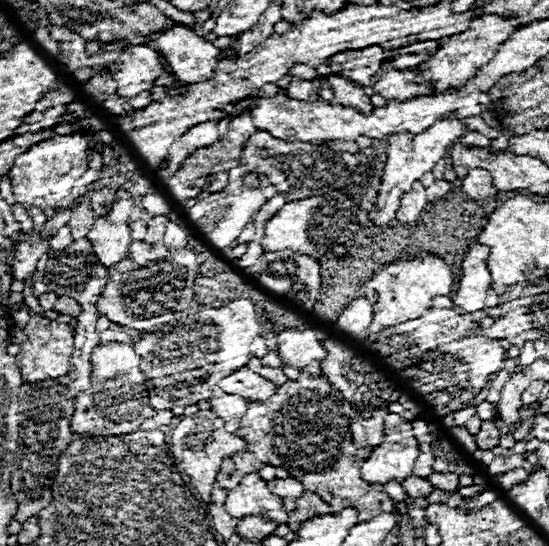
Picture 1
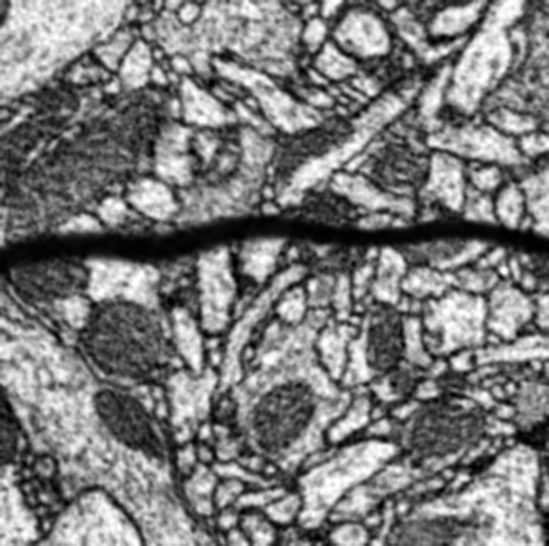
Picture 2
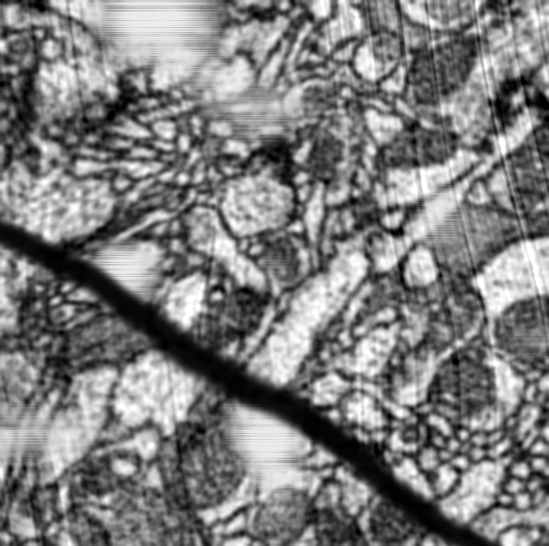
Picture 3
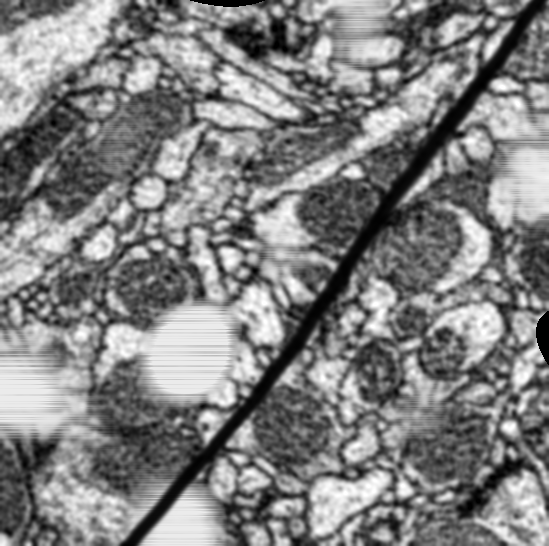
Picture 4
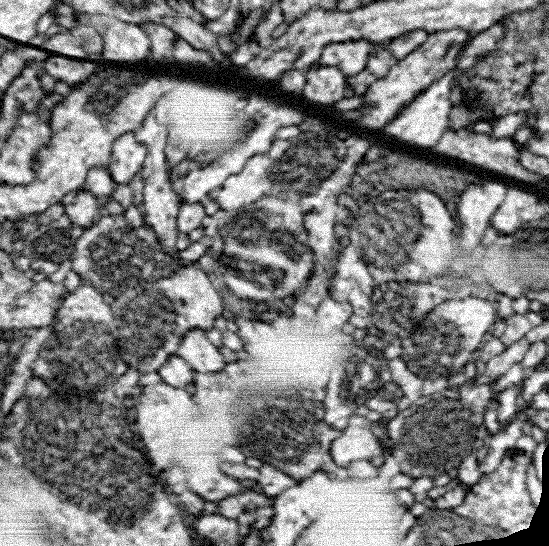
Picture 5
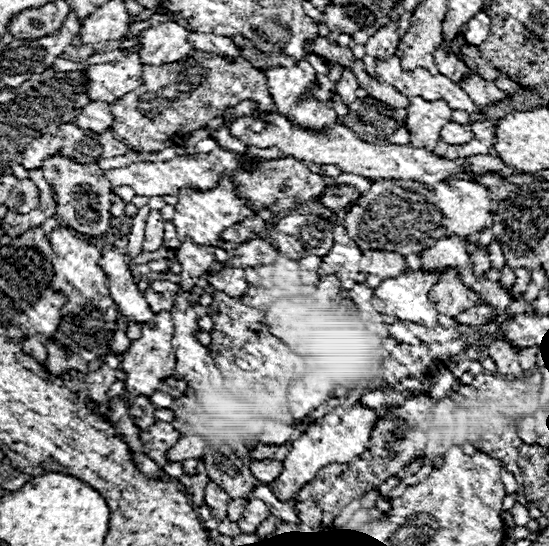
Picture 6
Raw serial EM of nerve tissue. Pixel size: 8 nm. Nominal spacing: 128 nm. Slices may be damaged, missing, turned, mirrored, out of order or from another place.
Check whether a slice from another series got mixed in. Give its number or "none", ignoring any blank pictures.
none

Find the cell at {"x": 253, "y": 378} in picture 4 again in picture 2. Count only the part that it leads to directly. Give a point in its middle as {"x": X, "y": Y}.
{"x": 218, "y": 292}

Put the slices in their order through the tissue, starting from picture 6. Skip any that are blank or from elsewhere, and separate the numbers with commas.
6, 2, 4, 5, 1, 3

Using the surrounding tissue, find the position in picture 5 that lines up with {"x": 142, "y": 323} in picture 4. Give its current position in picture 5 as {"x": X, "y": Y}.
{"x": 103, "y": 280}

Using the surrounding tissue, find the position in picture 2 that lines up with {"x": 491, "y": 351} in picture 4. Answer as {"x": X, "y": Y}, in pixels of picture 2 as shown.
{"x": 484, "y": 352}

